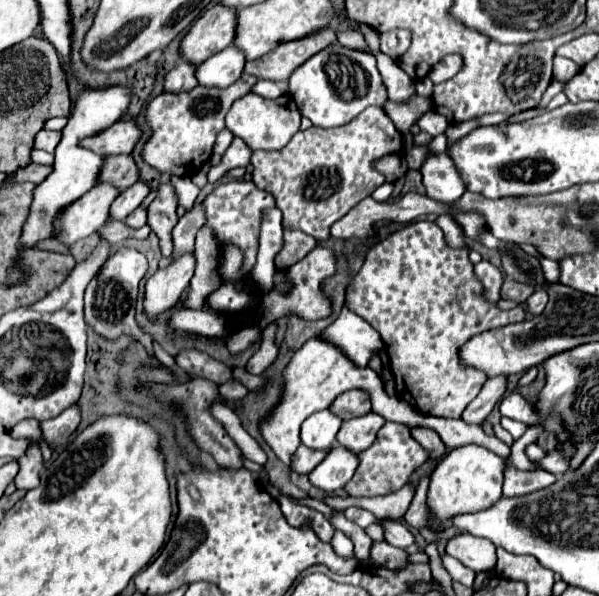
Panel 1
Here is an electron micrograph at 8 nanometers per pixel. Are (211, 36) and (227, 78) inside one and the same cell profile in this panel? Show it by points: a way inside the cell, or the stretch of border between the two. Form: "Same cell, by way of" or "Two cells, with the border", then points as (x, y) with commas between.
Two cells, with the border (198, 67), (207, 58), (213, 56), (213, 54), (218, 54), (227, 46), (233, 44)

